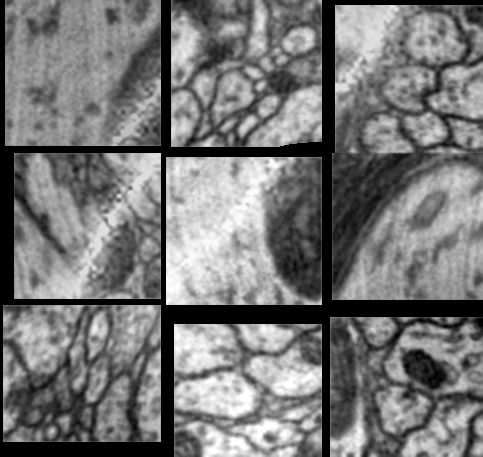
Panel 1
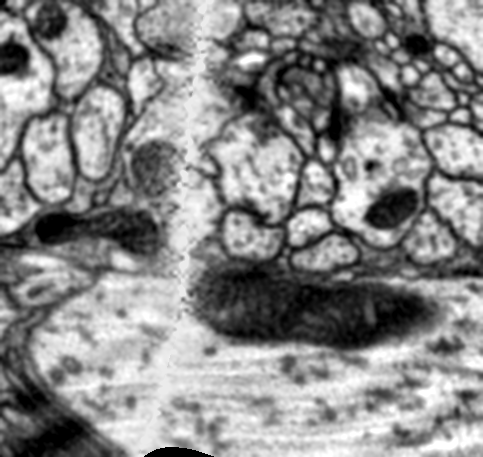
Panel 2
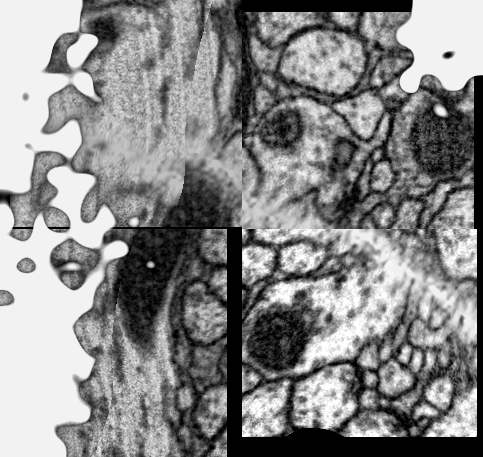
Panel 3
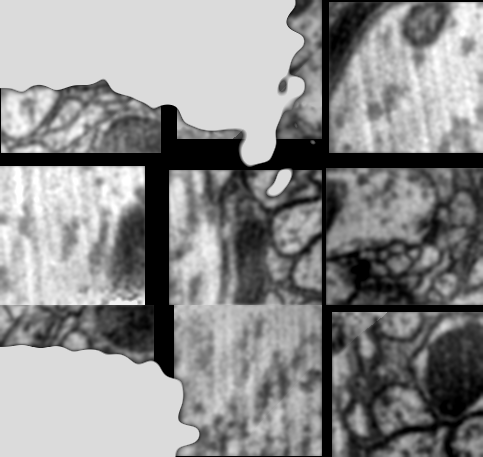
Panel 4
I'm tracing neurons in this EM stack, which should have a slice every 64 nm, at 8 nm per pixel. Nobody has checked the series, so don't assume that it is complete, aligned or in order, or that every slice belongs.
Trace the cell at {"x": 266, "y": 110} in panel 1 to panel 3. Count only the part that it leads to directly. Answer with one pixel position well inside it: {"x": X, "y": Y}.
{"x": 440, "y": 394}

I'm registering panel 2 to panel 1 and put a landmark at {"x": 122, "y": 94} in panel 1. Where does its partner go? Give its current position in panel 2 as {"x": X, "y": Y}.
{"x": 261, "y": 336}

